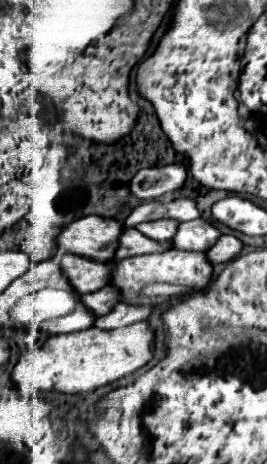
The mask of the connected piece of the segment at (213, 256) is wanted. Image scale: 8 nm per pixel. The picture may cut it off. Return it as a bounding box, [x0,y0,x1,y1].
[208,235,244,263]

